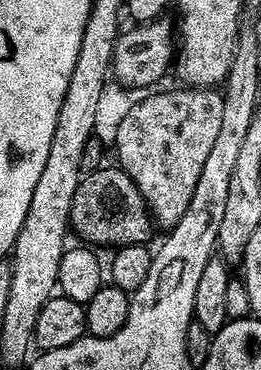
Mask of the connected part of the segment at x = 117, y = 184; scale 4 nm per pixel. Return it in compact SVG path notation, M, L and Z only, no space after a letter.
M100 166L93 172L82 175L79 186L75 190L75 198L71 202L69 226L74 233L82 236L89 246L97 244L149 244L152 241L155 221L145 205L143 194L139 194L139 186L131 182L131 178L120 166Z

